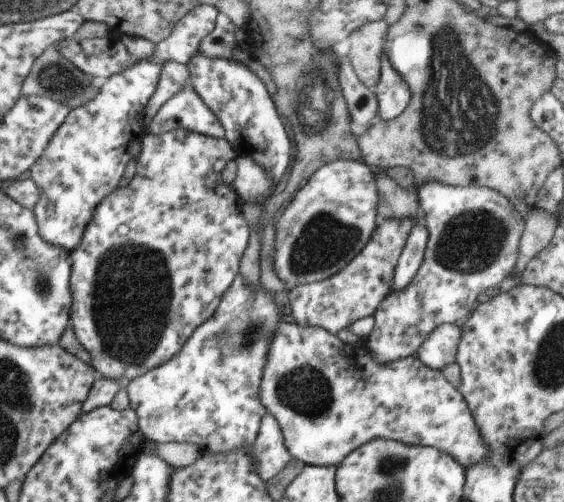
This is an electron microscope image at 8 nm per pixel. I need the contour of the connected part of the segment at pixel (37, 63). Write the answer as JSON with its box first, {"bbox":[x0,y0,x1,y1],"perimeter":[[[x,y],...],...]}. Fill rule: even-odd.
{"bbox":[20,43,99,110],"perimeter":[[[57,43],[44,49],[43,53],[37,59],[34,59],[29,73],[21,84],[20,95],[48,97],[56,102],[61,102],[62,105],[69,105],[69,110],[71,110],[91,101],[97,95],[99,89],[91,83],[92,76],[79,71],[63,55],[58,55],[56,45]]]}

